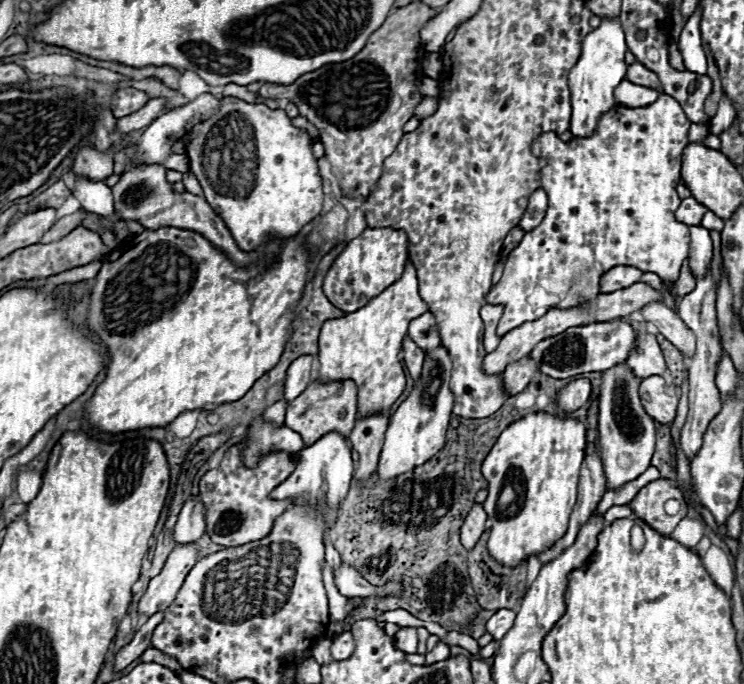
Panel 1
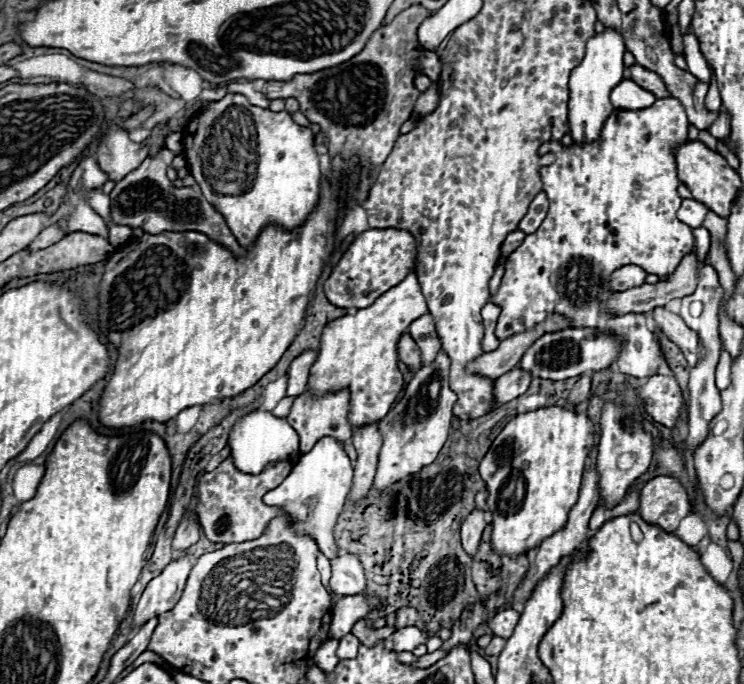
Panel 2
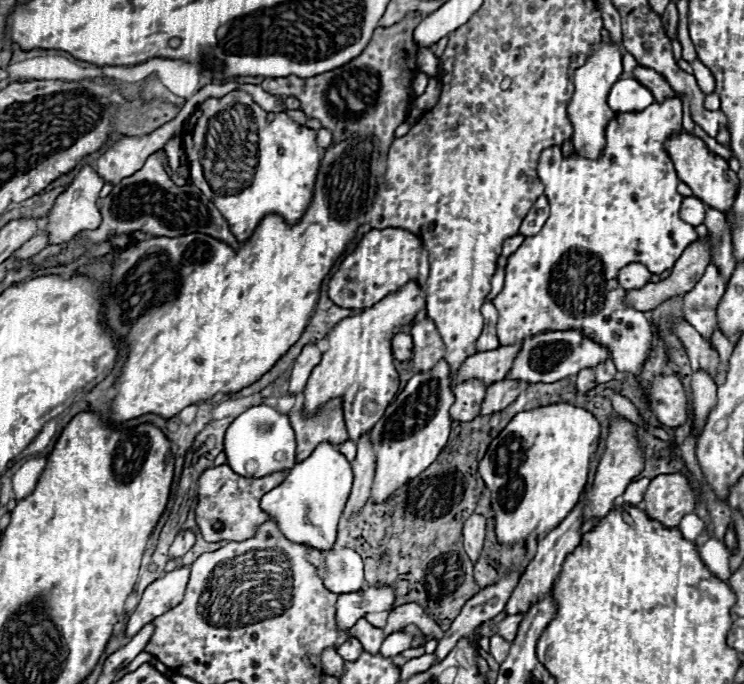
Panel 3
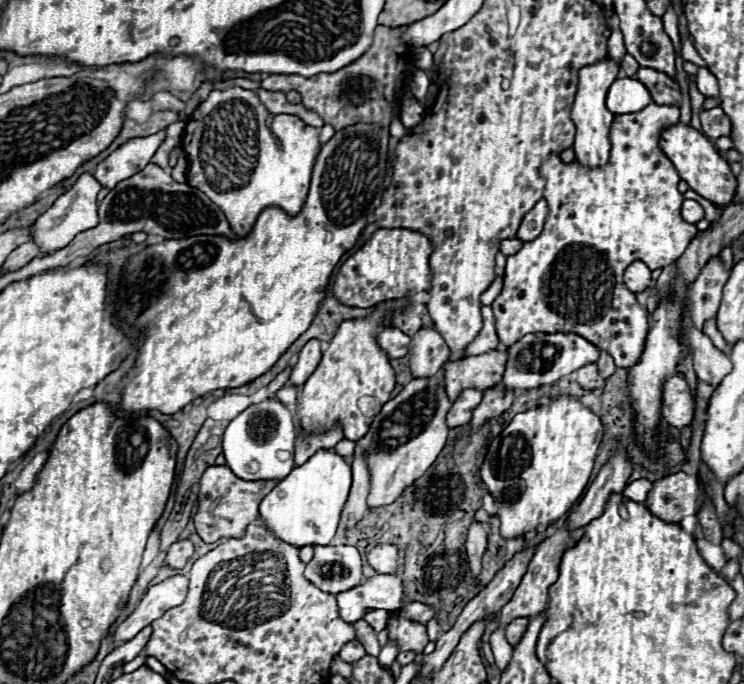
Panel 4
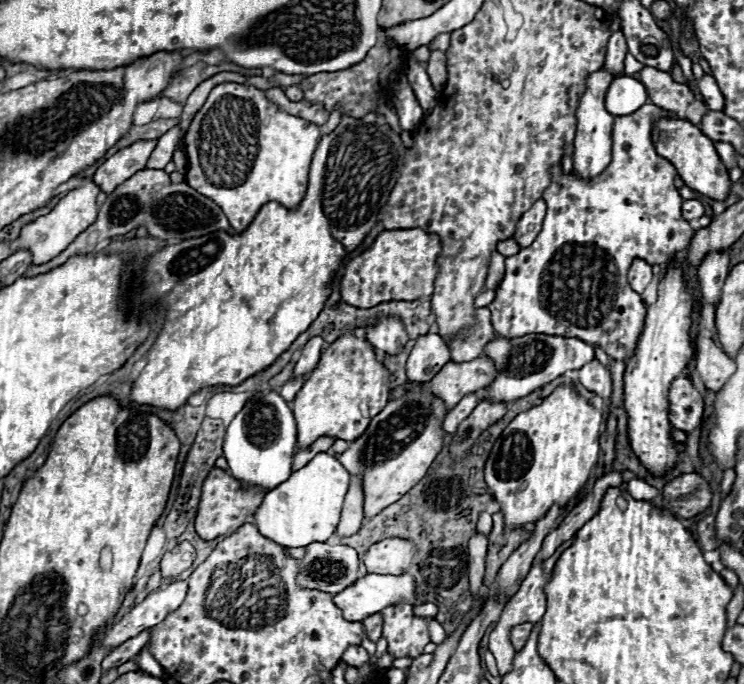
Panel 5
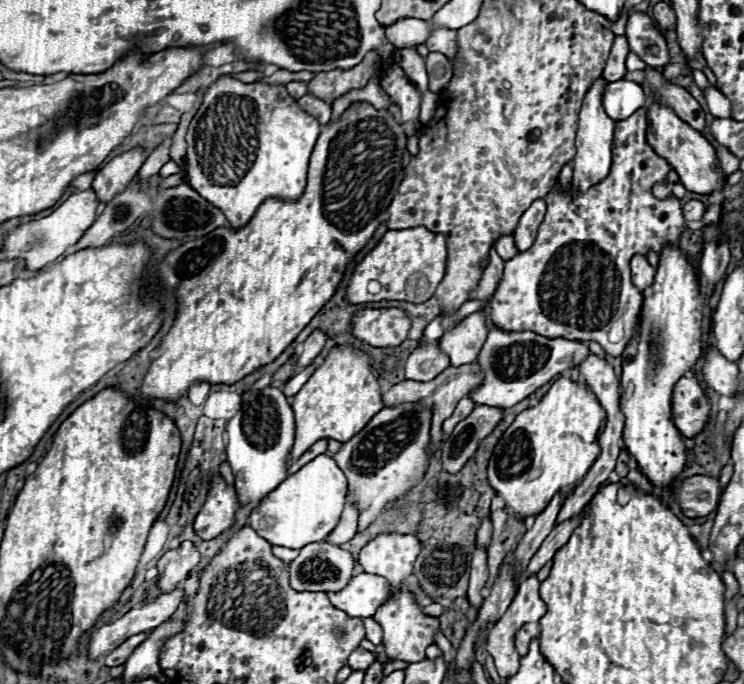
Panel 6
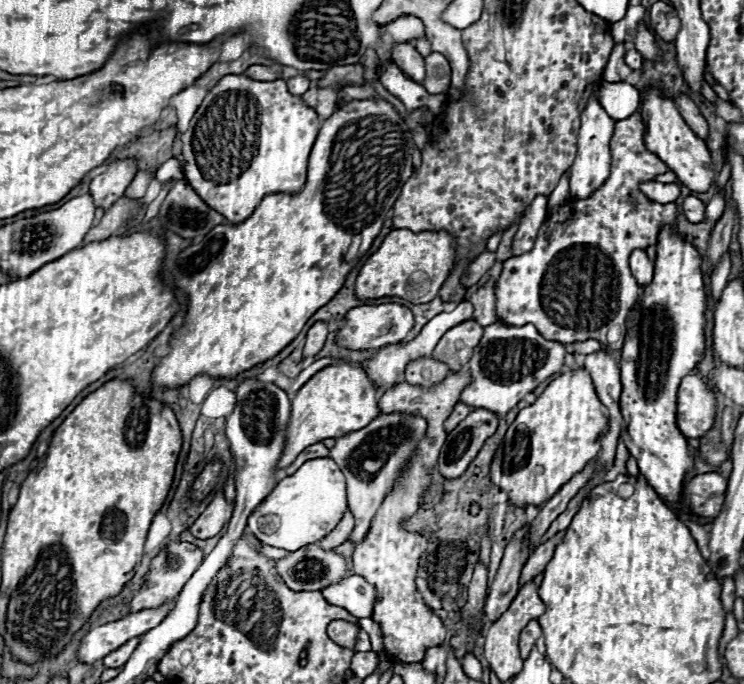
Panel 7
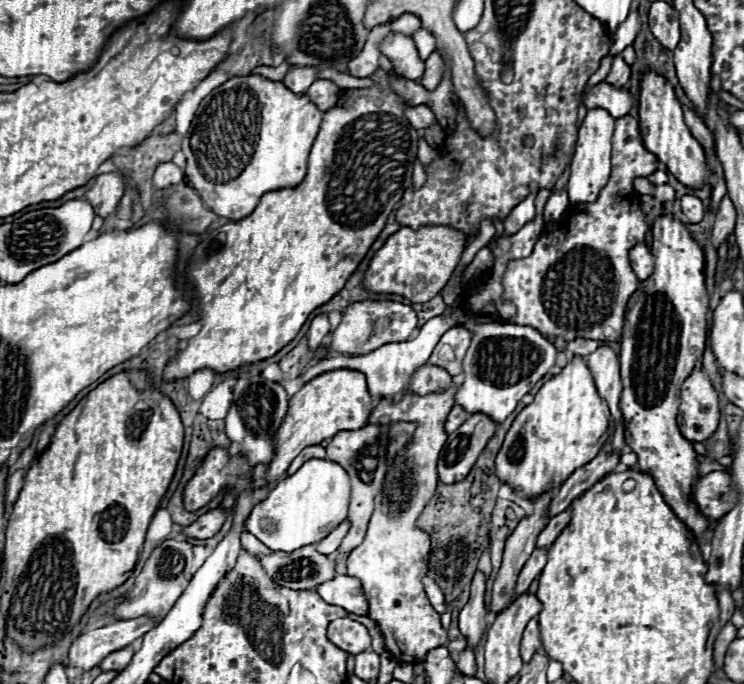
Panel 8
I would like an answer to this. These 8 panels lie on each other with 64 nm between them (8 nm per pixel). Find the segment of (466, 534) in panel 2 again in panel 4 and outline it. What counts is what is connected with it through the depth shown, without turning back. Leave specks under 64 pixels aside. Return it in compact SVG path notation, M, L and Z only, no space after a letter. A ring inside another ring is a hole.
M474 522L468 530L466 552L468 552L468 564L472 570L472 576L474 580L478 580L478 574L482 570L482 556L486 552L486 530L478 522Z

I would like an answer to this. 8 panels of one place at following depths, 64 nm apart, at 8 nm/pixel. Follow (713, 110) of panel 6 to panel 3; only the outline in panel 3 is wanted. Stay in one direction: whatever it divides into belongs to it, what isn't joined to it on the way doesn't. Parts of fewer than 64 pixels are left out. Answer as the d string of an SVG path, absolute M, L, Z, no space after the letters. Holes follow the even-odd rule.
M694 60L692 62L692 68L694 68L694 76L696 76L696 80L698 80L698 86L700 86L700 90L704 92L704 94L710 94L710 92L714 92L714 76L712 76L712 72L700 62L700 60Z

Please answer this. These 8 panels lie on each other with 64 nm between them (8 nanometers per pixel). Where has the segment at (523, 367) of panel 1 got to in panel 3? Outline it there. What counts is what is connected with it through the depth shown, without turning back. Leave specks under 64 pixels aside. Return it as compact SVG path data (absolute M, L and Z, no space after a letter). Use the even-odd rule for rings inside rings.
M508 378L502 380L502 382L496 382L492 386L488 386L486 388L486 398L484 398L482 406L480 406L480 414L478 416L490 416L494 412L504 410L524 390L526 390L526 384L524 382L512 382Z

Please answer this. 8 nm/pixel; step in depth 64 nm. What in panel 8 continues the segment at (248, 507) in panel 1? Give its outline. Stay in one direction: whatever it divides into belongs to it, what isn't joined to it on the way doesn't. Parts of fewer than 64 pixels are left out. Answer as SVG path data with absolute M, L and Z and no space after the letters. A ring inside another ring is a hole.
M222 508L208 510L196 522L182 528L182 534L188 536L188 538L200 538L200 540L212 538L216 532L220 532L224 520L226 520L226 510L222 510Z

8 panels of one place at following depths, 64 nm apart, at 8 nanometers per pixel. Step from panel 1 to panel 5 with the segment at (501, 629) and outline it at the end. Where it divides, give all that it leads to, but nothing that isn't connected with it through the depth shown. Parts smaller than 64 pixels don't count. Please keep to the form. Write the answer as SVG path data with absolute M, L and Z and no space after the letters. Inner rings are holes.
M524 622L524 624L518 624L518 626L514 626L514 628L512 628L510 638L512 638L512 644L514 644L514 648L516 648L516 650L522 650L522 648L524 648L524 644L526 644L526 640L528 640L530 632L532 632L532 626L534 626L534 624Z

